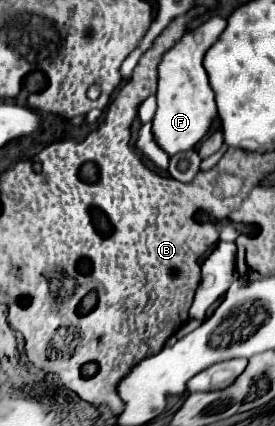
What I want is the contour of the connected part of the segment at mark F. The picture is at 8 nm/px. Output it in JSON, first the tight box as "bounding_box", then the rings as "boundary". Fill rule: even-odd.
{"bounding_box":[153,19,225,155],"boundary":[[[209,19],[199,29],[189,31],[183,39],[173,45],[161,59],[159,65],[159,87],[157,87],[157,113],[153,117],[153,135],[163,151],[175,155],[179,151],[193,149],[207,133],[213,117],[217,115],[213,89],[209,87],[209,77],[203,67],[203,57],[207,49],[225,31],[225,19]]]}

